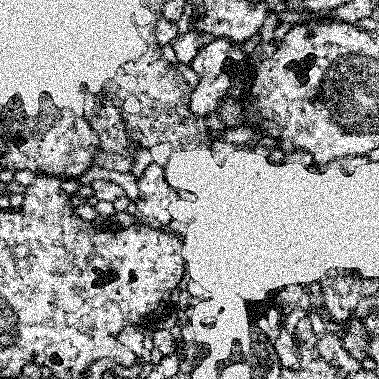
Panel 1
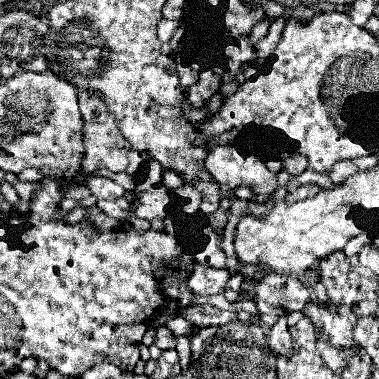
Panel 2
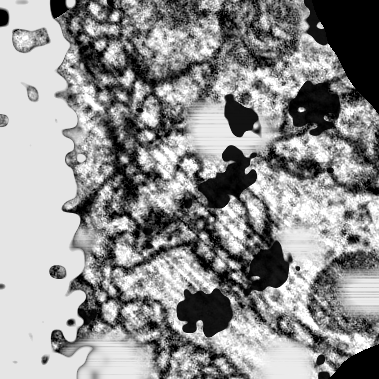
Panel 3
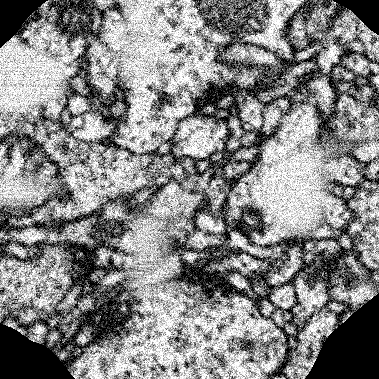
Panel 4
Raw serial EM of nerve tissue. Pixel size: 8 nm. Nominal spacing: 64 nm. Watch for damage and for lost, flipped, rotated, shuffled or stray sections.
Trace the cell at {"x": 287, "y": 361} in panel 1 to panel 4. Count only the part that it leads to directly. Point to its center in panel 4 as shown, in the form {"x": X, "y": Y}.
{"x": 334, "y": 211}

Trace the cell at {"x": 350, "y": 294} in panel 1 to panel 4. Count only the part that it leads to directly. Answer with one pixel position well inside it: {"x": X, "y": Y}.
{"x": 360, "y": 116}

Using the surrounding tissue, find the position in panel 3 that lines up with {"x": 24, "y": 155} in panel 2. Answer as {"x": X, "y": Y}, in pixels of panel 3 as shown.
{"x": 140, "y": 28}

